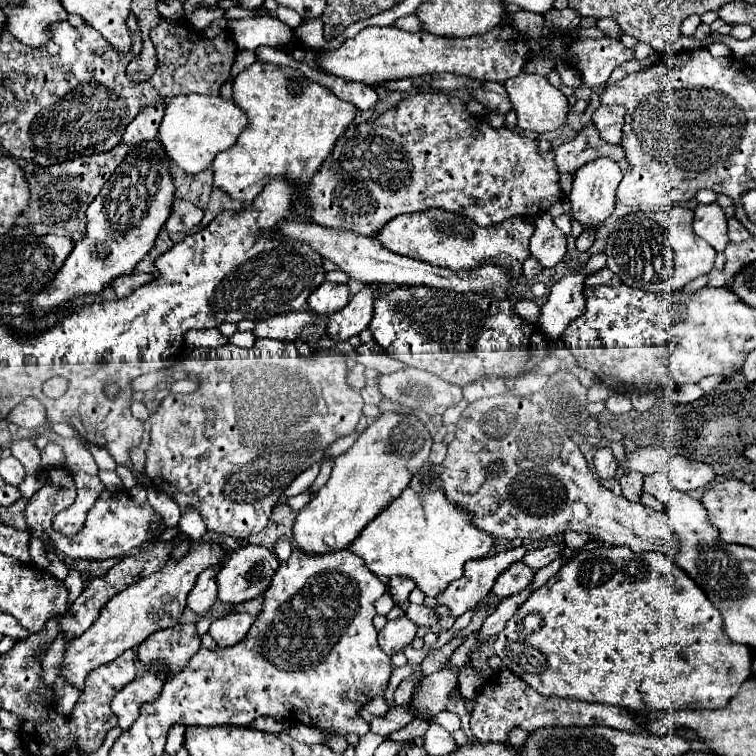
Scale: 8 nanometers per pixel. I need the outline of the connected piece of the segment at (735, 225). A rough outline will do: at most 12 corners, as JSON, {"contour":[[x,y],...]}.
{"contour":[[729,220],[729,240],[745,242],[751,238],[749,230],[739,220]]}

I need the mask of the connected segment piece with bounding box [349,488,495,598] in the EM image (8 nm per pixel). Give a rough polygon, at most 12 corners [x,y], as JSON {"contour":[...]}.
{"contour":[[411,488],[349,546],[437,598],[495,538]]}

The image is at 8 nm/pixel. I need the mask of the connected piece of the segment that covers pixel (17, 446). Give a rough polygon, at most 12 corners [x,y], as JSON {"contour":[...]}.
{"contour":[[15,440],[11,454],[23,464],[27,474],[41,468],[39,450],[33,440]]}

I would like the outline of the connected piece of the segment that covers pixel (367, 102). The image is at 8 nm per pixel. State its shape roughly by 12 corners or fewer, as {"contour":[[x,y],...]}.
{"contour":[[315,68],[303,74],[329,86],[337,98],[369,110],[377,102],[373,86],[323,74]]}

